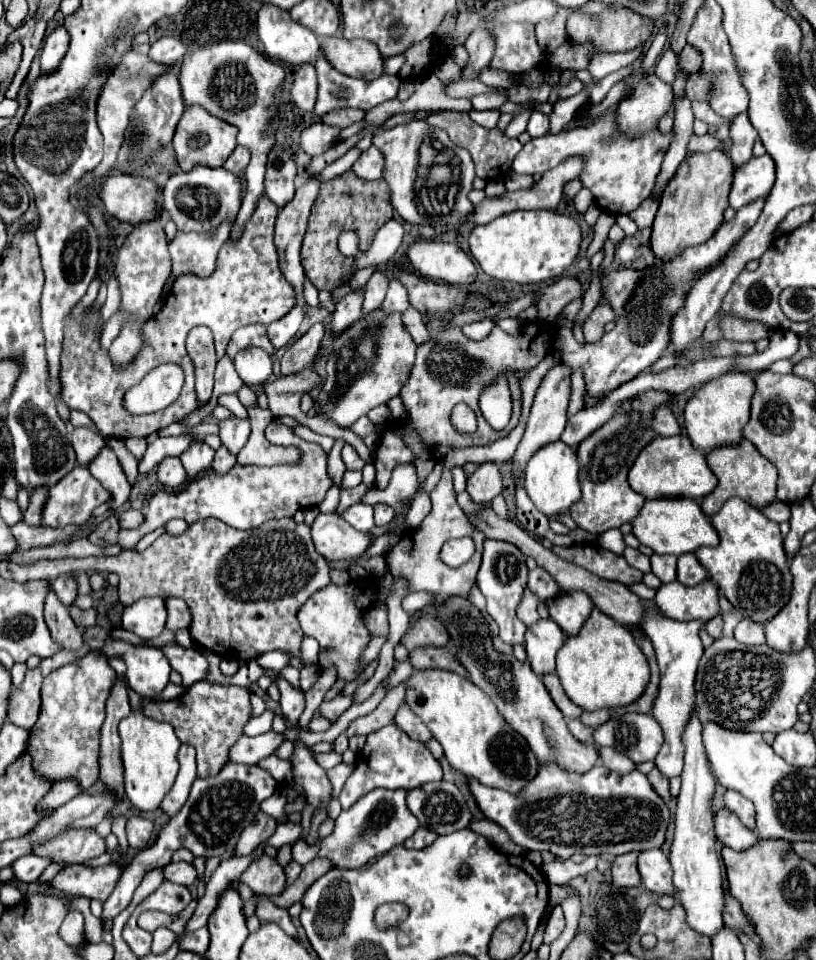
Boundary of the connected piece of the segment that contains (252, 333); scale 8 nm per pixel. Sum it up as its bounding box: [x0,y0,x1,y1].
[227,325,275,359]

